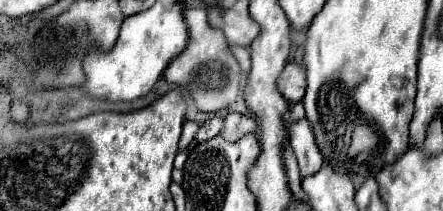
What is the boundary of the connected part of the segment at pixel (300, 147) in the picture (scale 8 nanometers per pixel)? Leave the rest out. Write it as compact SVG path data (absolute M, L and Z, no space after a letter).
M307 119L295 121L289 129L291 129L289 141L291 141L291 147L295 151L301 177L317 173L317 169L321 169L321 165L323 165L323 155L321 155L317 143L315 143L309 121Z

